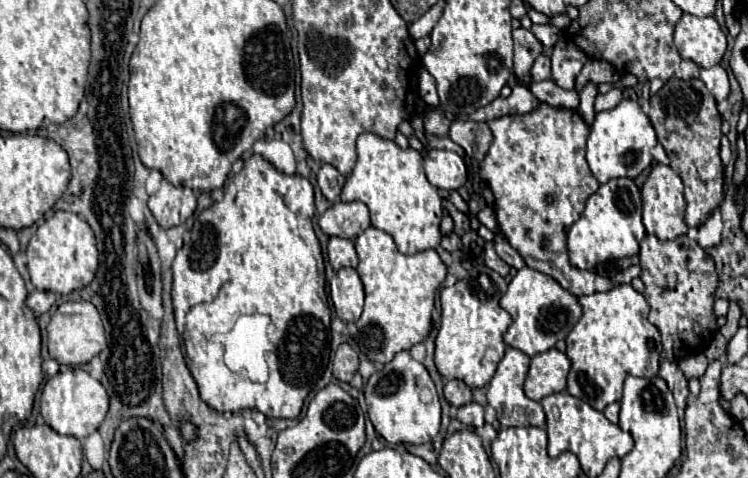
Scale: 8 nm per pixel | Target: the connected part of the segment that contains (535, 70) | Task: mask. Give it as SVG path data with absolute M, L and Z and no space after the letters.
M540 55L540 57L536 59L536 63L534 63L534 67L532 67L530 75L532 75L533 82L540 82L544 81L544 79L550 79L550 57Z

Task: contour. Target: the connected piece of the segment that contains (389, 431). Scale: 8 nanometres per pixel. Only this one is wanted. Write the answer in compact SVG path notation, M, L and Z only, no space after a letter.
M400 351L390 363L378 367L364 385L364 397L374 429L388 443L422 445L434 437L434 423L440 423L440 401L434 399L434 383L426 367L414 361L408 351Z

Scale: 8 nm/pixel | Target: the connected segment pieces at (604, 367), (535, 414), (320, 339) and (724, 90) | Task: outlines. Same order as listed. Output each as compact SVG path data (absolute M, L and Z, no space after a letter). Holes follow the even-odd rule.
M618 285L610 291L604 293L592 293L592 295L582 295L580 297L584 315L582 319L574 325L570 335L566 337L566 355L572 363L570 373L568 373L568 385L566 391L586 403L590 403L594 409L602 411L606 405L620 401L622 399L622 383L626 375L636 375L636 377L654 377L658 373L660 365L660 353L662 353L662 343L658 329L648 321L648 303L638 293L632 285Z
M506 347L506 353L504 353L502 361L498 363L498 369L488 385L488 393L486 393L488 405L496 409L498 421L502 423L502 427L532 427L532 425L544 427L546 425L542 405L524 395L524 379L526 379L528 365L530 365L530 357L526 353L522 353L520 349L514 349L514 347Z
M252 153L244 159L242 171L228 181L222 201L212 203L196 217L190 231L190 243L176 253L172 263L176 323L186 347L188 369L198 383L202 399L206 399L206 403L216 411L238 413L240 409L258 409L266 417L298 417L304 399L328 365L330 307L326 297L322 249L312 229L314 213L314 191L306 177L298 173L282 173L262 155ZM230 331L250 331L250 335L258 339L262 359L266 359L270 371L266 383L250 383L246 371L232 371L226 367L226 335L230 335Z
M716 65L710 69L700 69L700 79L708 87L708 91L714 95L716 101L722 101L730 95L730 83L728 83L728 73L724 67Z

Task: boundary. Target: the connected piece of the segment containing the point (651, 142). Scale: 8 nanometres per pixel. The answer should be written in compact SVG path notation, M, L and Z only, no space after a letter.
M622 99L614 109L596 113L596 119L590 127L586 161L598 183L606 183L614 177L638 177L652 163L652 147L658 143L656 131L648 115L640 109L634 99Z

